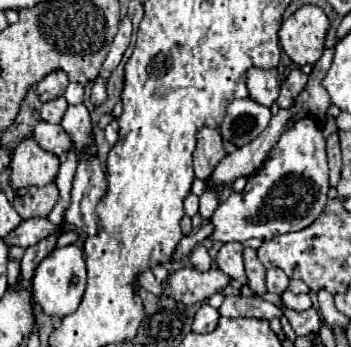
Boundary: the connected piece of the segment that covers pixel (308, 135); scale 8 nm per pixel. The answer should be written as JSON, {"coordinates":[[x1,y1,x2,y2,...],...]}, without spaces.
{"coordinates":[[303,117,281,135,261,169,247,179,245,189,241,193,231,193,231,197,217,207,211,217,215,225,211,239,229,243,251,237,273,239,281,233,301,231,309,227,325,209,327,191,329,167,325,137,311,117]]}

